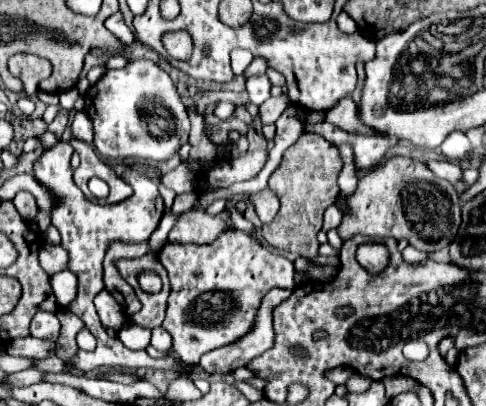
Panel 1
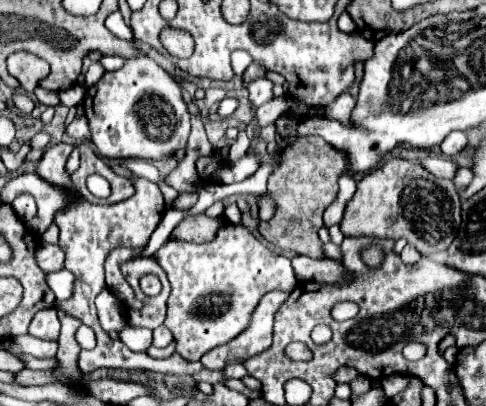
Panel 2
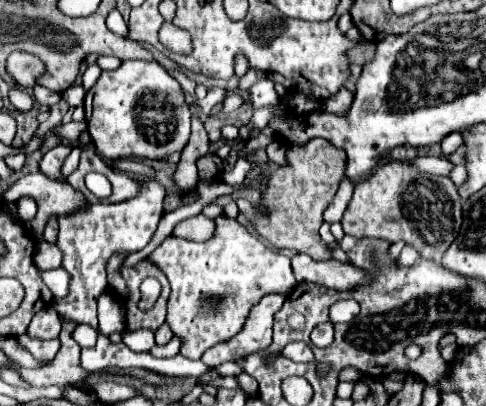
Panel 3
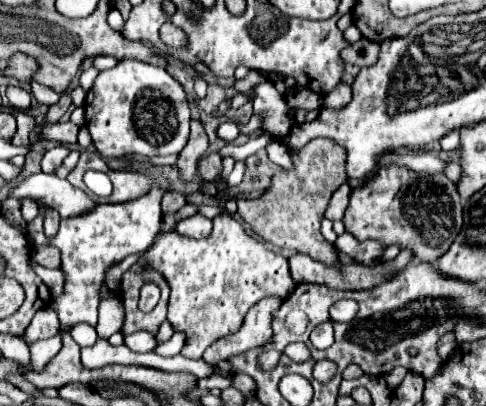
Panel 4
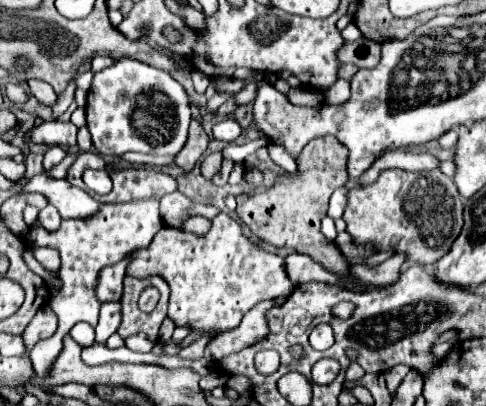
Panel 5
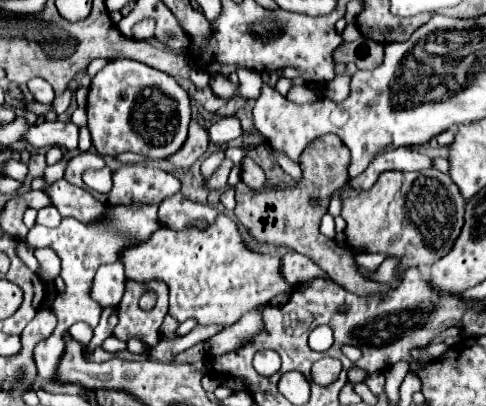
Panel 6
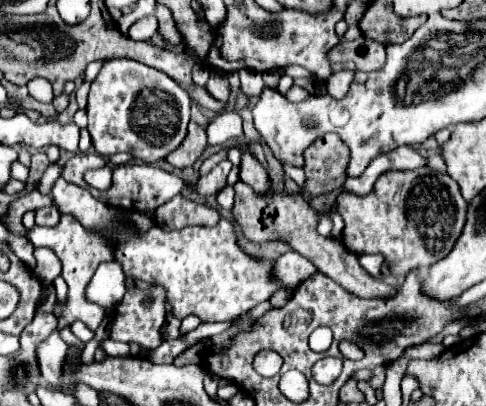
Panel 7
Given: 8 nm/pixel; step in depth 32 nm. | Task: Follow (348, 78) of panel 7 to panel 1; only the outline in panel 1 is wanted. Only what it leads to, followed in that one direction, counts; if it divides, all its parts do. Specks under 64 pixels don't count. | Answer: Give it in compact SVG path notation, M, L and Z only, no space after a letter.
M350 96L342 98L330 112L326 112L326 120L330 124L336 124L338 128L350 132L350 134L366 134L366 136L378 134L374 128L368 128L366 124L360 122L356 104L354 104L354 100Z

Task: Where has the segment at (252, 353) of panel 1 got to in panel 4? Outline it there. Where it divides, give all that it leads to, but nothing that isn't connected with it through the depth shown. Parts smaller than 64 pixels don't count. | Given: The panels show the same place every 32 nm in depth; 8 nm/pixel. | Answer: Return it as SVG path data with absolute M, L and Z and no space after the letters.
M268 296L264 300L260 300L258 304L254 304L250 308L250 312L244 318L242 328L236 334L230 334L226 338L220 338L218 342L214 342L206 352L204 352L204 362L210 366L216 366L222 360L228 360L236 354L244 354L252 348L262 348L268 344L268 340L272 338L272 312L276 308L280 308L282 298L278 296Z

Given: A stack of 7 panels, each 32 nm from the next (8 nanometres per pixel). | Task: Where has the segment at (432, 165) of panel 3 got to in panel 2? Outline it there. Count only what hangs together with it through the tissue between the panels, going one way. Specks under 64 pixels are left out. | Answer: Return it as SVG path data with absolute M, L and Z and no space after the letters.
M428 156L428 158L424 158L424 160L420 160L420 164L428 170L428 172L432 172L434 176L438 176L438 178L448 178L448 180L454 180L454 176L456 176L456 170L458 170L458 166L452 162L452 160L448 160L448 158L440 158L440 156Z

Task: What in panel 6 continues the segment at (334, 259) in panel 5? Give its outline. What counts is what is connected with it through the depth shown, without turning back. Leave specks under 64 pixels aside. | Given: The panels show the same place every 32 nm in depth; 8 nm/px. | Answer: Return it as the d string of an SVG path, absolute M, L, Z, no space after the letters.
M326 134L322 138L312 140L308 148L304 148L300 156L300 168L302 168L302 178L294 182L292 186L276 186L266 190L264 194L256 194L252 190L246 190L246 184L238 184L236 190L236 218L240 220L242 226L248 228L248 232L258 240L258 242L268 242L276 246L286 246L294 252L300 252L308 258L312 258L328 276L340 284L342 288L358 294L358 296L368 296L368 294L380 294L386 292L390 286L388 284L378 284L372 280L366 280L364 276L358 274L354 256L346 252L342 246L336 242L328 240L326 236L320 234L320 220L326 214L328 200L336 188L342 188L350 176L348 176L348 164L350 164L350 152L348 148L340 142L338 136Z

